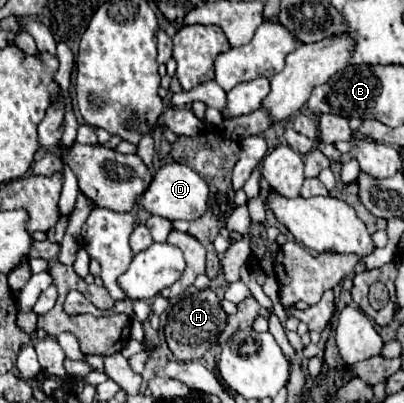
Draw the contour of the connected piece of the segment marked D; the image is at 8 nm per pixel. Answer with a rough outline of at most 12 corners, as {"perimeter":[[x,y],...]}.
{"perimeter":[[181,163],[161,167],[141,205],[169,221],[205,213],[209,185]]}

